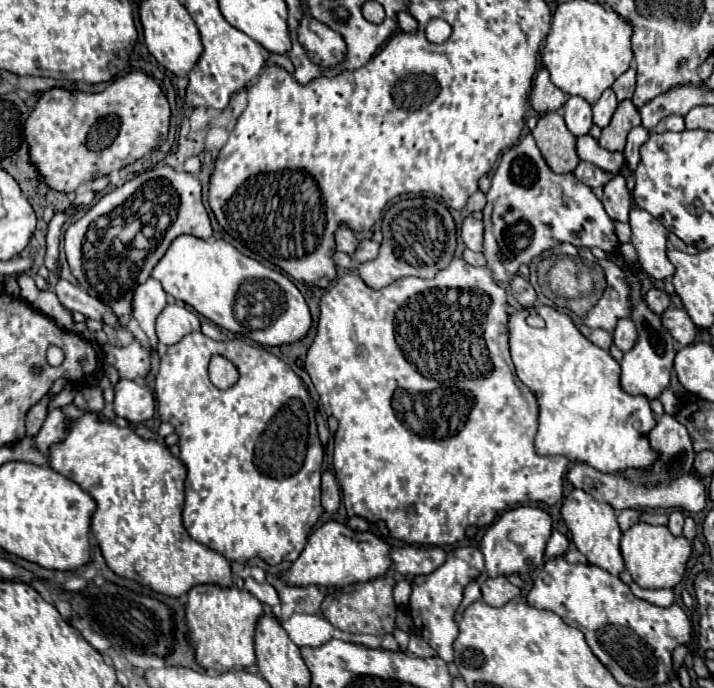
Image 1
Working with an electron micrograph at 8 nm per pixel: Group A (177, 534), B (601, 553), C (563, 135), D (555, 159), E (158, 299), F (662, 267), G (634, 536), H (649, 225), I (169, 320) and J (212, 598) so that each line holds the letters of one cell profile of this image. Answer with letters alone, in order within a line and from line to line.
A
B
C D
E
F H
G
I
J

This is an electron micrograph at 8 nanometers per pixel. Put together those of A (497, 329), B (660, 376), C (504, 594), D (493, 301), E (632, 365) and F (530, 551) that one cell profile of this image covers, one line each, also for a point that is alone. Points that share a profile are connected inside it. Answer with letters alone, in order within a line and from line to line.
A D
B E
C
F

